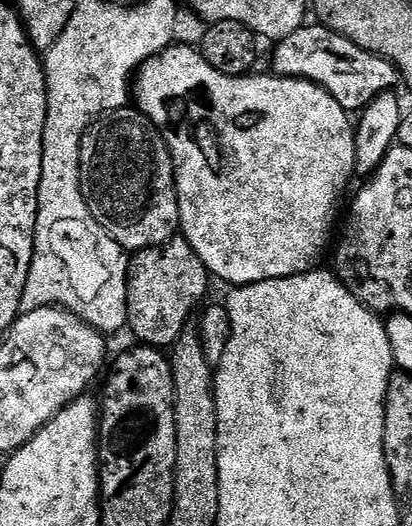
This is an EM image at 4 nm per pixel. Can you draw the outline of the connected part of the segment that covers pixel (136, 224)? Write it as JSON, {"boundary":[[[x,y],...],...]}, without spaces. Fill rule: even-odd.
{"boundary":[[[126,106],[120,108],[117,112],[107,112],[104,116],[94,120],[90,124],[81,143],[81,189],[85,195],[87,206],[94,218],[99,222],[99,226],[107,229],[111,234],[111,238],[115,238],[115,242],[119,242],[121,247],[126,250],[154,248],[160,244],[167,243],[168,240],[174,239],[178,235],[181,219],[179,218],[179,202],[177,201],[177,179],[173,177],[173,159],[169,153],[169,147],[165,144],[165,140],[161,137],[161,133],[158,132],[157,127],[149,123],[137,111],[136,107]]]}

